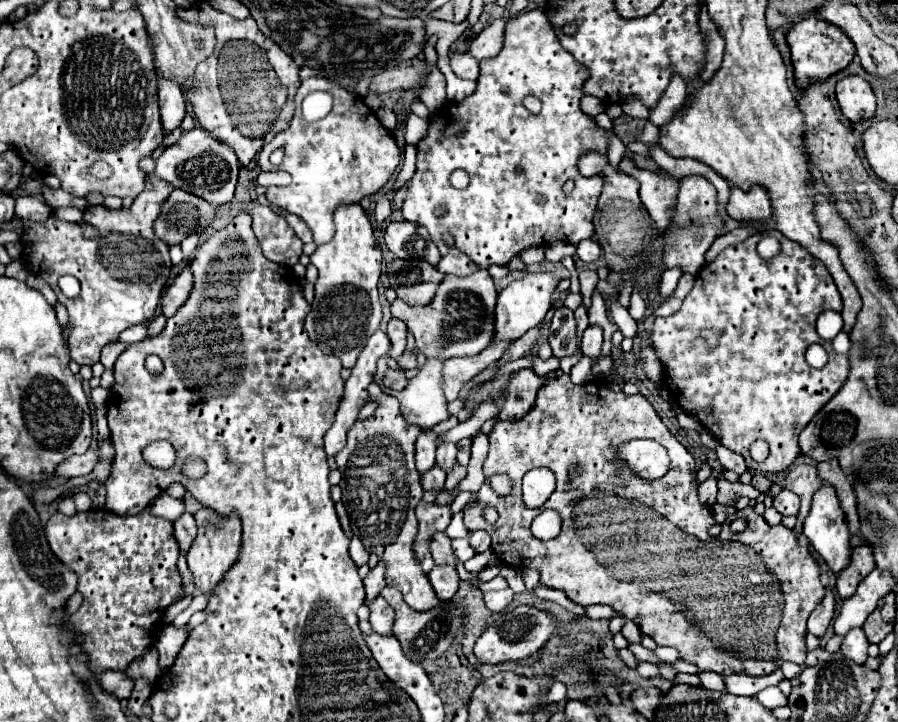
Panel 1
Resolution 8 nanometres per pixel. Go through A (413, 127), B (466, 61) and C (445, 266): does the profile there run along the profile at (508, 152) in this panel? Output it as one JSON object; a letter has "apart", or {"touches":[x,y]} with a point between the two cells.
{"A":{"touches":[424,135]},"B":{"touches":[479,71]},"C":{"touches":[467,256]}}

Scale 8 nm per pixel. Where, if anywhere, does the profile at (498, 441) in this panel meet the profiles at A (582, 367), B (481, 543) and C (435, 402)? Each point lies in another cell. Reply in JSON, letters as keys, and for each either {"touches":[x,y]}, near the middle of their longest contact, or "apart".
{"A":{"touches":[571,380]},"B":{"touches":[487,533]},"C":"apart"}

